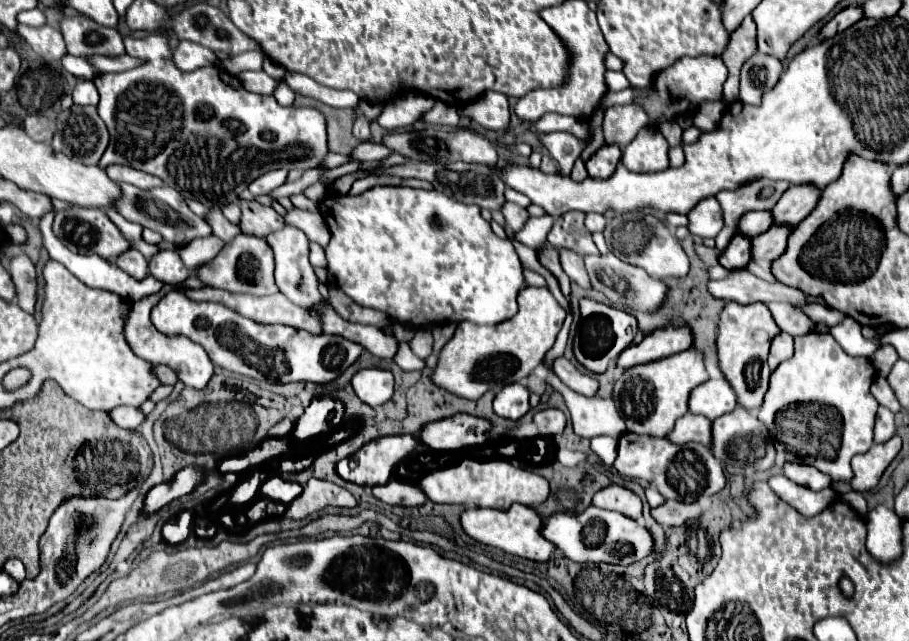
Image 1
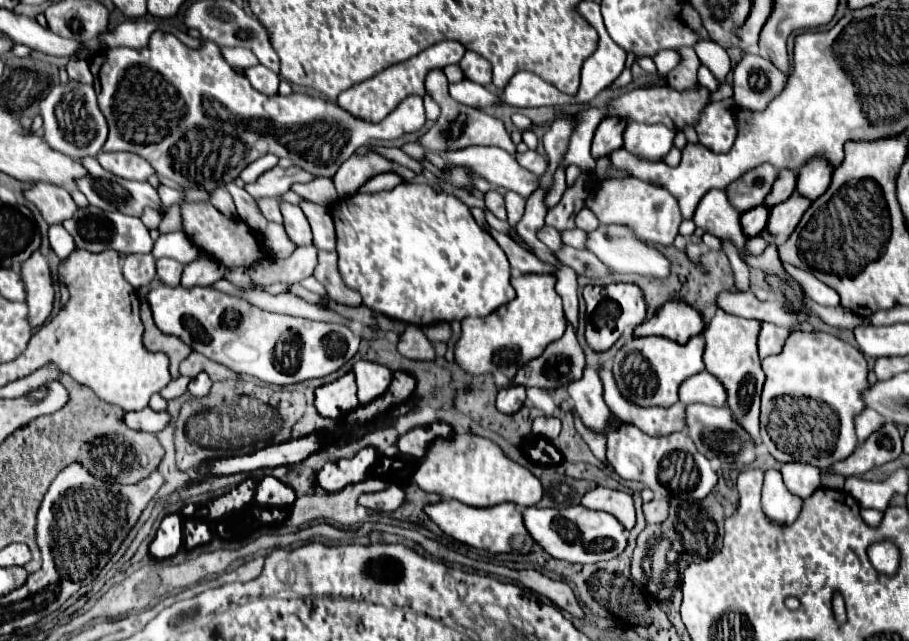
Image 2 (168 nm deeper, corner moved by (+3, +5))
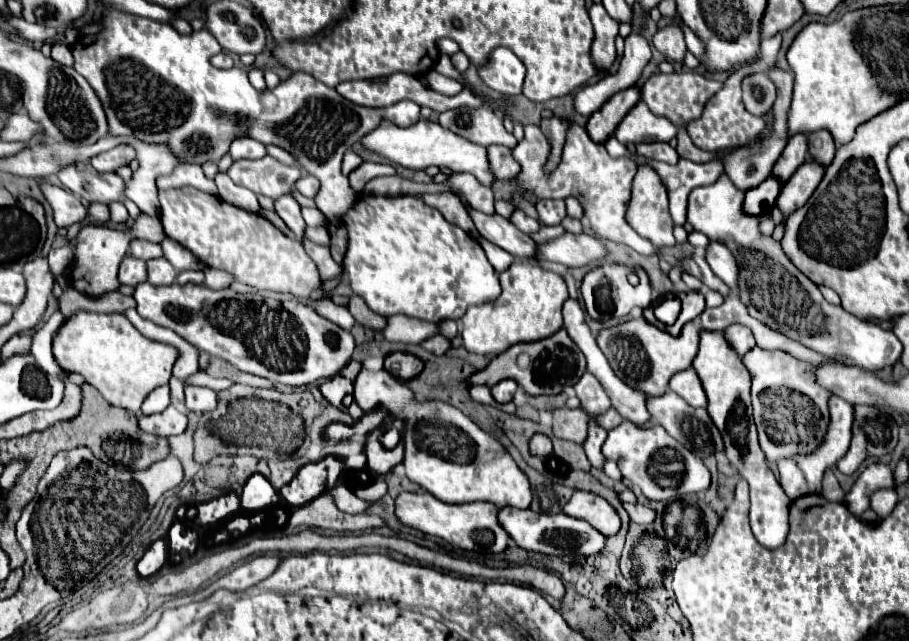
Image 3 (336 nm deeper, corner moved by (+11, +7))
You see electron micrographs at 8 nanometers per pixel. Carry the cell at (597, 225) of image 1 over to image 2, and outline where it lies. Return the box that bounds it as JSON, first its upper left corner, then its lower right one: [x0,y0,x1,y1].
[575,208,599,232]

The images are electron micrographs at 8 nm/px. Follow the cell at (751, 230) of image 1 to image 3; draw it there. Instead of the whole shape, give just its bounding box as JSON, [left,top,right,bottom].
[773,134,807,182]

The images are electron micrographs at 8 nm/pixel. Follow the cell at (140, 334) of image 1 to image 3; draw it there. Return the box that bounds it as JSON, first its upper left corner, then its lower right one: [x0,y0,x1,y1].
[185,386,217,414]

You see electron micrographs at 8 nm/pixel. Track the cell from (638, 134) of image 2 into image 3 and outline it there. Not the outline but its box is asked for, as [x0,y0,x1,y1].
[615,102,677,142]

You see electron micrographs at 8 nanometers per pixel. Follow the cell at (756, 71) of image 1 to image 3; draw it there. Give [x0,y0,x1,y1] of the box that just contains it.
[743,74,775,116]

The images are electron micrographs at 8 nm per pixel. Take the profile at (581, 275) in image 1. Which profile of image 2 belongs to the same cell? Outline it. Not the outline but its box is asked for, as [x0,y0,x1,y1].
[539,226,563,250]

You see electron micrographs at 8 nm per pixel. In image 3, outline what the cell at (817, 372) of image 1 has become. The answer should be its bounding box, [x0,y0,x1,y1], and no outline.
[741,346,831,462]

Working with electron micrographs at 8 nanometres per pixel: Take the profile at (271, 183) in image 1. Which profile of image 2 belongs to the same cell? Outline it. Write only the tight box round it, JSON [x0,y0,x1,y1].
[241,154,279,184]

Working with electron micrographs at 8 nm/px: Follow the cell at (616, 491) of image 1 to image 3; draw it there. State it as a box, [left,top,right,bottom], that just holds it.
[563,492,621,536]

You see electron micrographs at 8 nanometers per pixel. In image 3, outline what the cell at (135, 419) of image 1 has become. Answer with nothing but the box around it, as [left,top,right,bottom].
[139,406,187,436]

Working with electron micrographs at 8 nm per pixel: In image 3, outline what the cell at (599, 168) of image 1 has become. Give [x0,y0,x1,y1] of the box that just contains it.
[587,86,641,142]

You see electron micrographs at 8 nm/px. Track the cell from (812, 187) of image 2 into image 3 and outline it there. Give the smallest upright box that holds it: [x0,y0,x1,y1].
[809,130,835,166]

